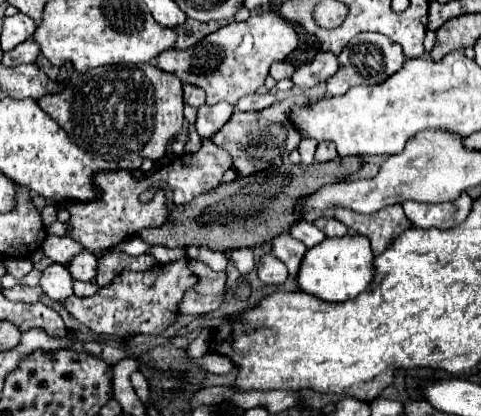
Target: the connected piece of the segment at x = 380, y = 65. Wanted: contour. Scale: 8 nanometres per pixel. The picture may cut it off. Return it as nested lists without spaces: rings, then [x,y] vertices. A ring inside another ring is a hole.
[[[363,33],[355,37],[337,57],[339,59],[339,71],[327,81],[327,93],[325,97],[337,97],[343,95],[349,87],[353,85],[371,85],[371,83],[381,83],[383,79],[391,77],[399,67],[405,63],[405,55],[401,51],[401,45],[391,41],[389,37],[381,33]]]

